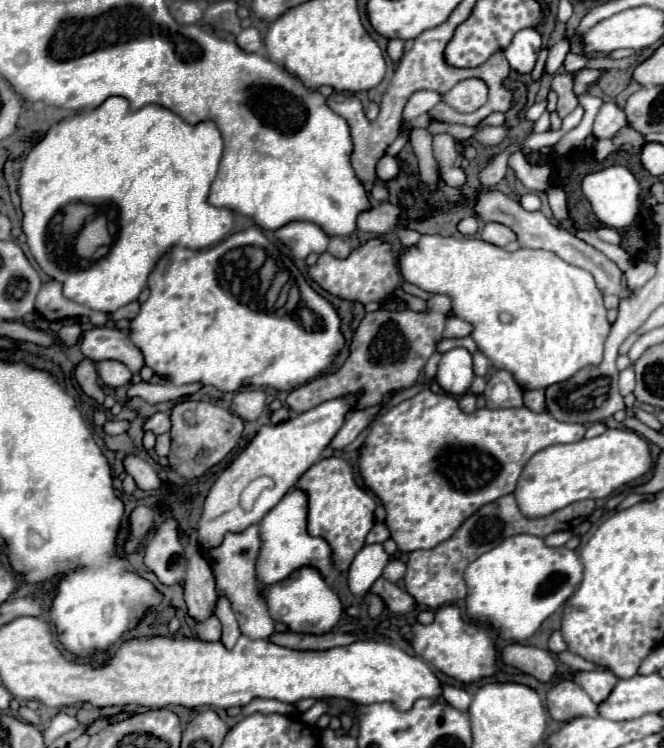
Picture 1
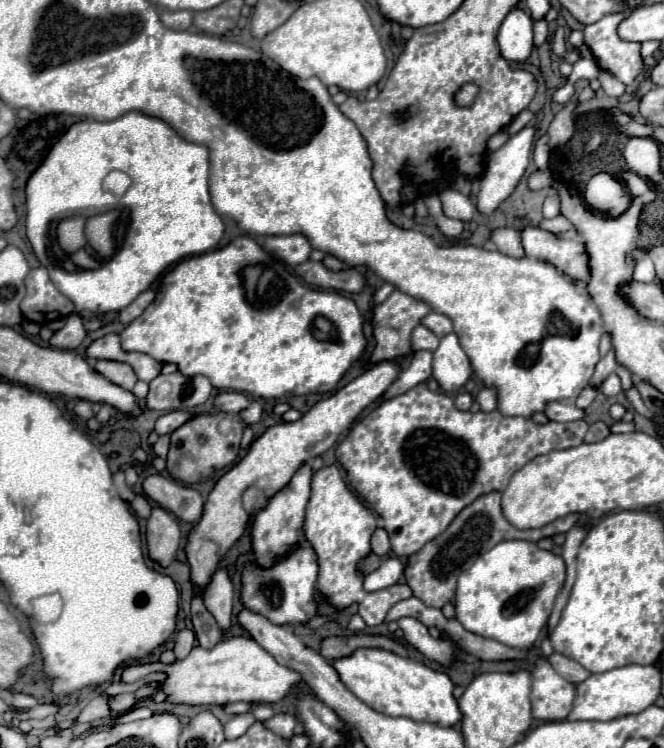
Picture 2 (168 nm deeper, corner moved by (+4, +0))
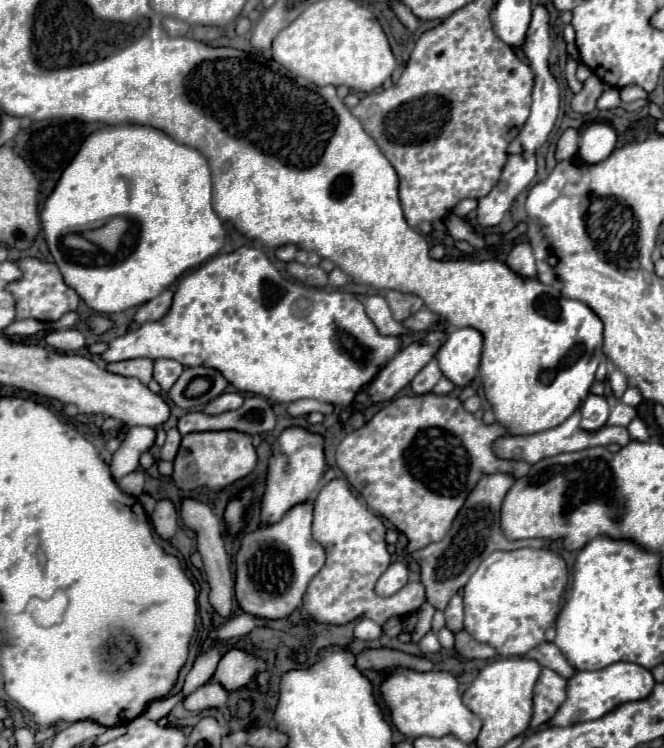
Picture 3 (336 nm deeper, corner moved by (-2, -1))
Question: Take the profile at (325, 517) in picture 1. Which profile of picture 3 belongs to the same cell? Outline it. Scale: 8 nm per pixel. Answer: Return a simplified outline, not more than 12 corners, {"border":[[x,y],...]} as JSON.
{"border":[[333,479],[315,499],[327,561],[303,619],[383,625],[425,603],[407,583],[375,593],[391,565],[381,517]]}

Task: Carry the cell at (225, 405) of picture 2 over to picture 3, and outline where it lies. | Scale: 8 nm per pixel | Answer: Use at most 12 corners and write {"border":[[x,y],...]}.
{"border":[[221,393],[203,413],[219,415],[243,405],[241,393]]}

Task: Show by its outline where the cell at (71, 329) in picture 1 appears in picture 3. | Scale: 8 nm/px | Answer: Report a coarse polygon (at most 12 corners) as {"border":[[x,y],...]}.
{"border":[[73,329],[45,337],[53,349],[77,351],[85,345],[83,333]]}

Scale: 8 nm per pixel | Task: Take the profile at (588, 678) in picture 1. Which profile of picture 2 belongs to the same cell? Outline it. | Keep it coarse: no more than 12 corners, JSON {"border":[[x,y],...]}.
{"border":[[557,654],[547,662],[571,684],[581,684],[591,676],[575,660]]}

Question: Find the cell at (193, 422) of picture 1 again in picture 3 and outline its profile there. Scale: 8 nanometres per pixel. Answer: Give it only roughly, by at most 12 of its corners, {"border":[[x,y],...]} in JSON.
{"border":[[251,435],[183,437],[173,471],[179,489],[221,491],[257,465]]}

